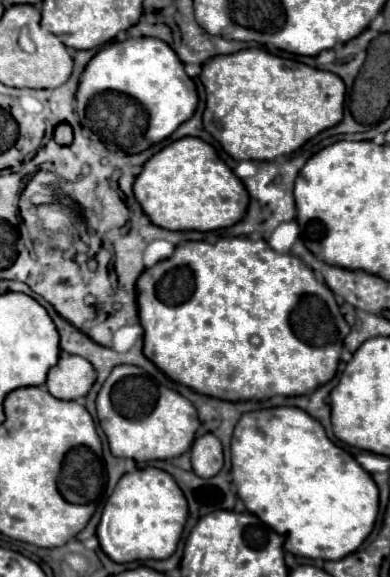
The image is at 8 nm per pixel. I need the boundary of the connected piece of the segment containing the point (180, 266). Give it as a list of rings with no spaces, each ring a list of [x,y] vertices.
[[[219,237],[217,242],[185,242],[181,246],[175,248],[175,254],[167,260],[157,262],[153,268],[147,268],[139,282],[137,282],[137,304],[139,304],[139,320],[141,326],[145,330],[145,346],[143,352],[145,356],[159,366],[171,380],[181,382],[189,388],[193,388],[195,392],[201,394],[209,394],[213,398],[223,398],[223,400],[263,400],[263,398],[271,398],[271,396],[295,396],[295,394],[305,394],[309,390],[315,390],[323,384],[327,384],[337,372],[337,364],[341,358],[341,350],[343,350],[343,336],[341,330],[337,326],[337,320],[333,318],[329,304],[325,302],[325,298],[321,296],[321,292],[329,292],[329,288],[321,282],[317,282],[317,278],[313,276],[311,268],[307,264],[303,264],[301,258],[293,256],[293,254],[279,254],[273,252],[265,240],[257,240],[251,242],[250,237]]]

